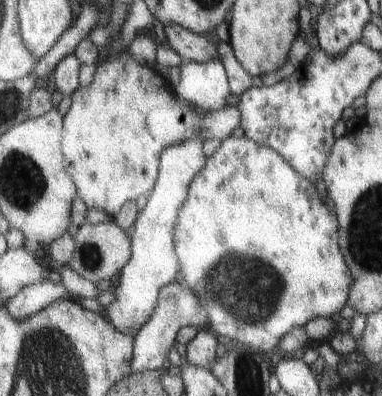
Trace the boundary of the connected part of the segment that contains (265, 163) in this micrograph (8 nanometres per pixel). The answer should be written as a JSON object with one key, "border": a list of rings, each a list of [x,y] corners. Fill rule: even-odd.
{"border":[[[246,135],[241,138],[236,138],[230,136],[222,141],[218,151],[214,155],[209,157],[207,166],[200,172],[198,177],[195,177],[193,184],[190,188],[190,195],[188,203],[185,205],[185,208],[181,211],[179,224],[177,225],[175,231],[175,248],[177,249],[177,254],[179,255],[179,264],[181,268],[179,269],[179,277],[176,282],[182,282],[185,286],[189,287],[189,290],[192,290],[195,293],[195,296],[198,296],[200,303],[203,305],[203,308],[207,309],[207,314],[209,315],[209,327],[217,335],[223,335],[229,337],[230,339],[235,339],[237,342],[241,342],[246,346],[252,346],[257,349],[259,352],[270,353],[279,347],[279,343],[282,341],[282,338],[285,335],[288,335],[288,332],[294,328],[305,328],[311,321],[317,320],[318,318],[332,318],[336,313],[340,313],[340,309],[344,305],[348,305],[350,290],[353,288],[354,276],[350,266],[347,264],[345,254],[342,253],[341,247],[339,245],[339,219],[330,211],[330,207],[322,201],[322,197],[318,195],[318,187],[316,187],[313,181],[306,179],[301,173],[298,173],[297,169],[294,169],[293,165],[290,165],[289,161],[286,161],[282,157],[281,153],[278,153],[275,149],[272,149],[266,144],[258,143],[254,141],[251,137]]]}

